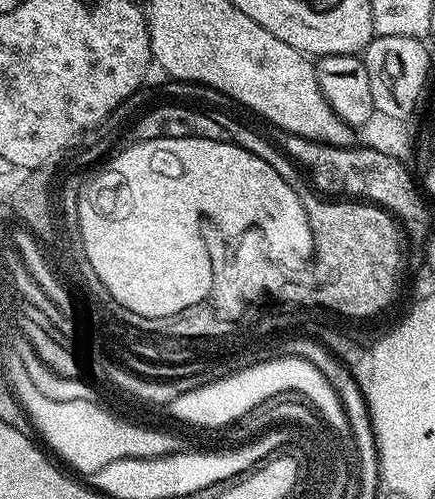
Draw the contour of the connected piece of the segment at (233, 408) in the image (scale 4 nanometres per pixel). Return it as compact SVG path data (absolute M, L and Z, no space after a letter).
M284 355L276 358L256 361L243 371L204 381L201 384L201 390L194 394L188 394L182 390L175 400L180 421L192 423L195 427L227 429L233 421L241 417L241 413L249 413L249 409L261 405L263 395L271 395L271 391L283 391L283 387L299 387L299 391L307 391L307 395L311 395L311 399L315 399L315 403L319 403L319 407L327 411L327 419L331 420L335 427L344 431L348 426L346 411L337 393L330 387L329 381L322 376L322 373L309 361L299 359L297 356Z

